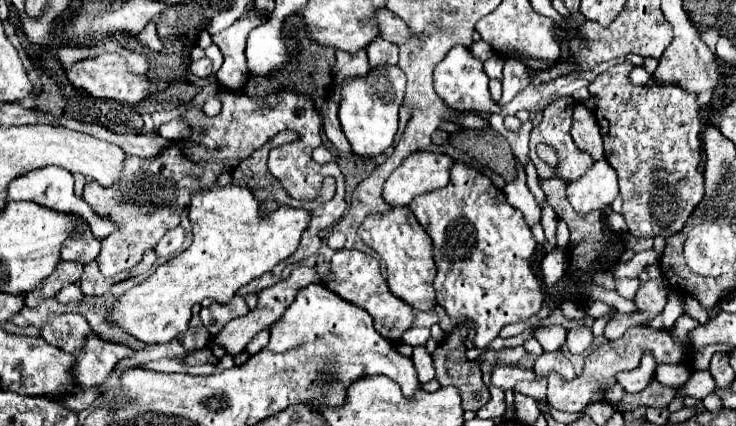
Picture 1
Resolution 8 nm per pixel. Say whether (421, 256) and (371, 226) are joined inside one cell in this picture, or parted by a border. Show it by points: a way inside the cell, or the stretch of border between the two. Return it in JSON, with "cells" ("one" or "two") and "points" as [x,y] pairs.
{"cells":"one","points":[[397,237]]}

